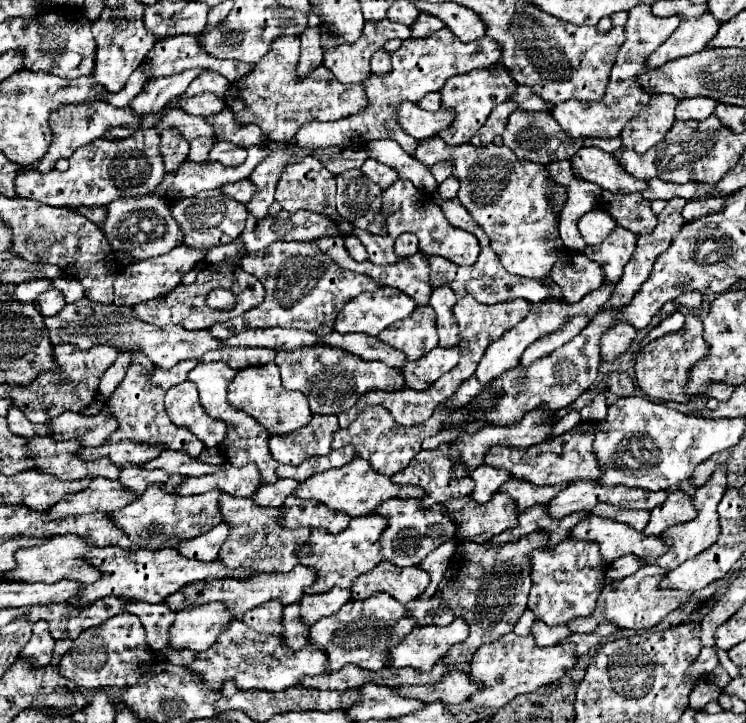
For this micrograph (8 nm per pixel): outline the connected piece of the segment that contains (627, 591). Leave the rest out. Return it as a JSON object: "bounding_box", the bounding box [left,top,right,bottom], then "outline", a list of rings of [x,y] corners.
{"bounding_box":[568,564,694,632],"outline":[[[644,564],[644,566],[640,566],[640,570],[636,574],[628,576],[624,580],[606,584],[598,596],[598,604],[596,604],[594,612],[586,618],[572,620],[572,624],[568,624],[570,630],[572,632],[592,632],[602,622],[602,618],[614,622],[620,628],[634,628],[634,630],[648,630],[648,628],[660,624],[672,610],[686,604],[690,600],[690,596],[694,594],[694,592],[682,592],[682,590],[662,590],[660,580],[666,576],[666,572],[668,570],[658,564]]]}

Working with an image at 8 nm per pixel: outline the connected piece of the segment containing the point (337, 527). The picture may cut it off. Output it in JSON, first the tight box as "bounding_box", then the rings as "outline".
{"bounding_box":[282,496,350,534],"outline":[[[288,496],[284,502],[284,518],[282,524],[286,528],[326,528],[332,534],[342,532],[350,524],[350,516],[344,512],[330,510],[324,504],[318,504],[316,500],[302,500],[298,496]]]}

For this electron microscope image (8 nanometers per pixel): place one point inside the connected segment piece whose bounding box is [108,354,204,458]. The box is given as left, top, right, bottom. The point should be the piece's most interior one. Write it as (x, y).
(139, 408)

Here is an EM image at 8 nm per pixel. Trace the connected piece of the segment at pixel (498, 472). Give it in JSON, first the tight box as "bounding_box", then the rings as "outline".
{"bounding_box":[470,464,510,504],"outline":[[[482,464],[470,472],[470,478],[476,482],[472,498],[480,504],[488,502],[492,494],[506,482],[510,480],[510,472],[504,472],[502,468],[492,468],[488,464]]]}

